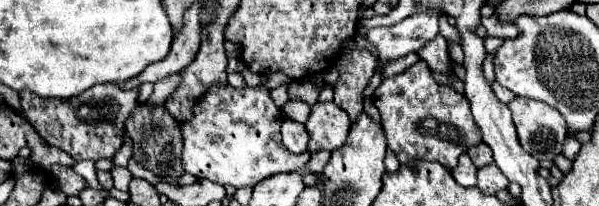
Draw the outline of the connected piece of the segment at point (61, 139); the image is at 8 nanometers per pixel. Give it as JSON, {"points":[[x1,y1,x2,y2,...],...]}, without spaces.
{"points":[[96,84,68,100,52,100,36,96,28,90,20,92,22,114,48,140,48,144,64,150,74,160,102,160,112,158,124,144,124,124,138,102,138,88,124,90,118,84]]}

